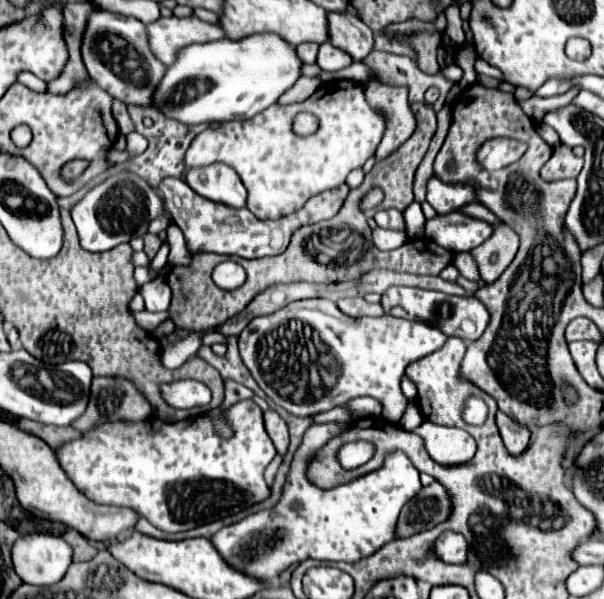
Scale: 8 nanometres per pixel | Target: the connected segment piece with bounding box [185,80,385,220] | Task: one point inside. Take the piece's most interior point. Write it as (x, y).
(281, 171)

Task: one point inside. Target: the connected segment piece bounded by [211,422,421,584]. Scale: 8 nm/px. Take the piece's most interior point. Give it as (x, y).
(349, 522)

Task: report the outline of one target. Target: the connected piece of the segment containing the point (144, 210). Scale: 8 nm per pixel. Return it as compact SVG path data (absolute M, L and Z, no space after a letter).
M119 172L93 186L71 208L71 218L77 226L81 248L87 252L105 252L123 242L129 242L133 236L143 236L149 222L161 216L161 212L163 202L155 188L151 188L143 178L133 172Z

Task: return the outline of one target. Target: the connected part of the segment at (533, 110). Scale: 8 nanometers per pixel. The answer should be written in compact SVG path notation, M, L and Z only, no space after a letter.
M576 86L562 95L541 98L534 94L526 101L517 101L517 103L527 116L533 118L535 123L540 123L547 112L570 104L580 91L580 87Z

